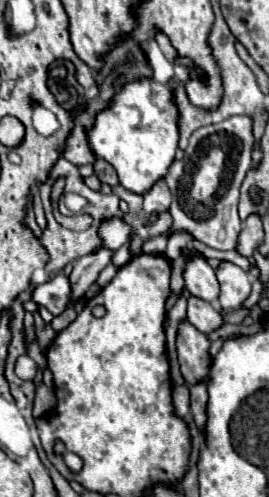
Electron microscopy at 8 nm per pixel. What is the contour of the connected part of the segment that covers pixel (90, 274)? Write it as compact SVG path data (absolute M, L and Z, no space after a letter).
M101 248L97 254L87 254L75 260L75 268L69 274L71 288L73 288L73 298L79 298L87 292L87 288L97 280L99 272L111 262L113 252Z

